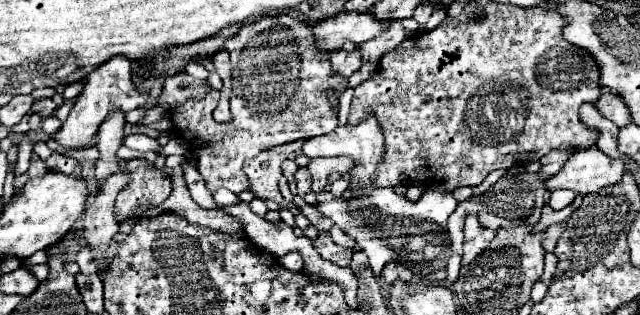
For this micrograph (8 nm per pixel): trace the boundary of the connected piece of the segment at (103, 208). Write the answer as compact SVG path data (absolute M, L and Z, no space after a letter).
M119 167L101 187L99 187L99 195L95 197L93 205L85 211L83 219L85 219L85 241L91 247L99 267L103 265L103 253L107 251L109 243L113 241L113 235L119 231L119 225L115 221L113 215L113 205L115 205L115 197L121 189L125 189L129 185L129 169L127 167Z

